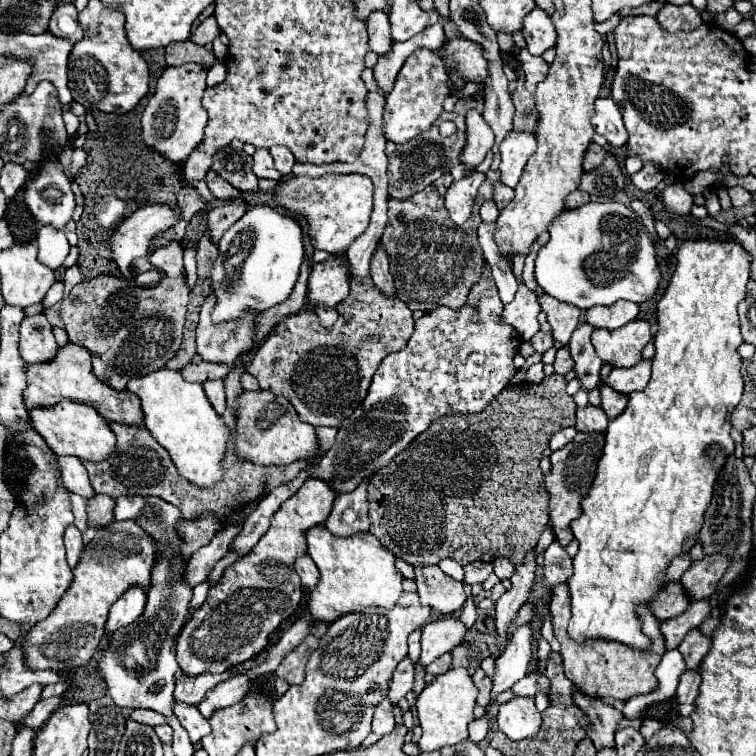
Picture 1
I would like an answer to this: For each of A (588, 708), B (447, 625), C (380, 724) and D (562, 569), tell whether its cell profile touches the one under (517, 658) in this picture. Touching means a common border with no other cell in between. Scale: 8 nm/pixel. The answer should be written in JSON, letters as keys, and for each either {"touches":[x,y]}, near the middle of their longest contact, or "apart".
{"A":"apart","B":"apart","C":"apart","D":"apart"}

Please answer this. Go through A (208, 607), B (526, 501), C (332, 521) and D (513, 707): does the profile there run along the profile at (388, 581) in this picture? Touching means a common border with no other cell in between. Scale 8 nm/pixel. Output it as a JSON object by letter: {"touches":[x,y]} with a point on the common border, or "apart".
{"A":{"touches":[307,533]},"B":{"touches":[382,544]},"C":{"touches":[341,536]},"D":"apart"}

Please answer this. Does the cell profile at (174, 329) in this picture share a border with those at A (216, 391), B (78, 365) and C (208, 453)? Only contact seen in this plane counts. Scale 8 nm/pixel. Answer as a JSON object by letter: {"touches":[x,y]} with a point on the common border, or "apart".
{"A":"apart","B":{"touches":[92,367]},"C":{"touches":[144,375]}}

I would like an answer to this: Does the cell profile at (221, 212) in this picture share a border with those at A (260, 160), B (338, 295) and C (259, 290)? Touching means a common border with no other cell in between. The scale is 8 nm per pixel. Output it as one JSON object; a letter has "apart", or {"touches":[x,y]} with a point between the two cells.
{"A":"apart","B":"apart","C":{"touches":[233,224]}}

